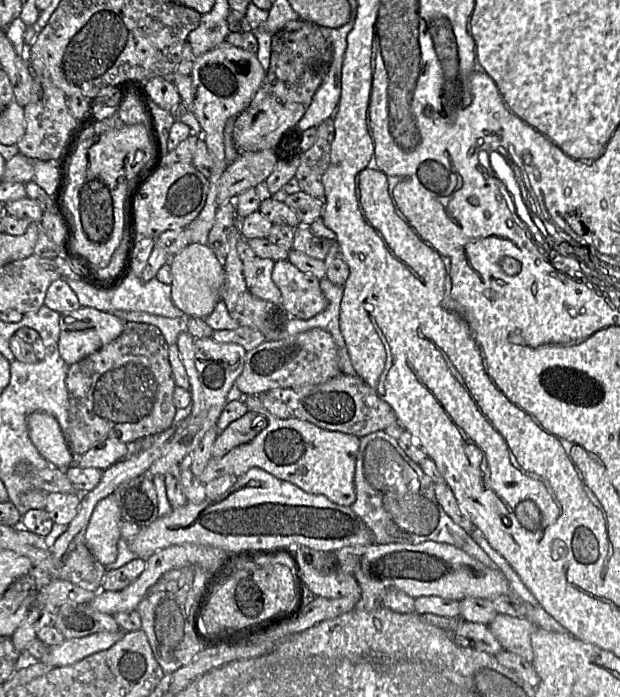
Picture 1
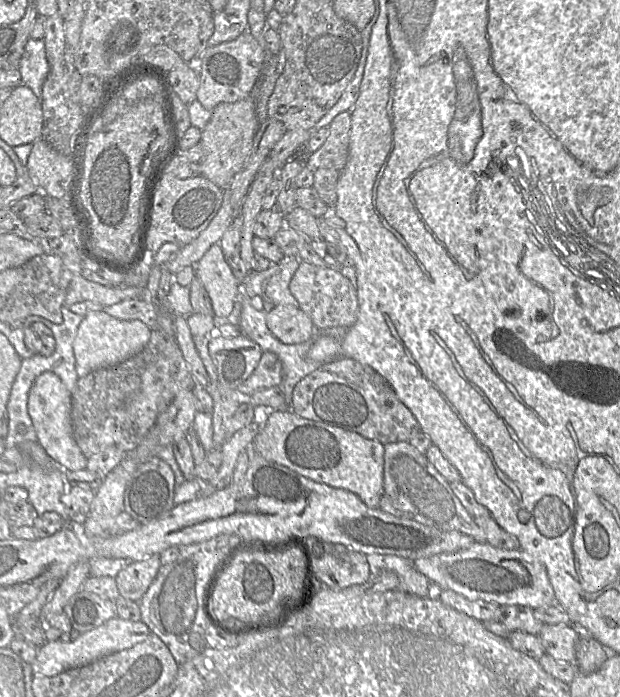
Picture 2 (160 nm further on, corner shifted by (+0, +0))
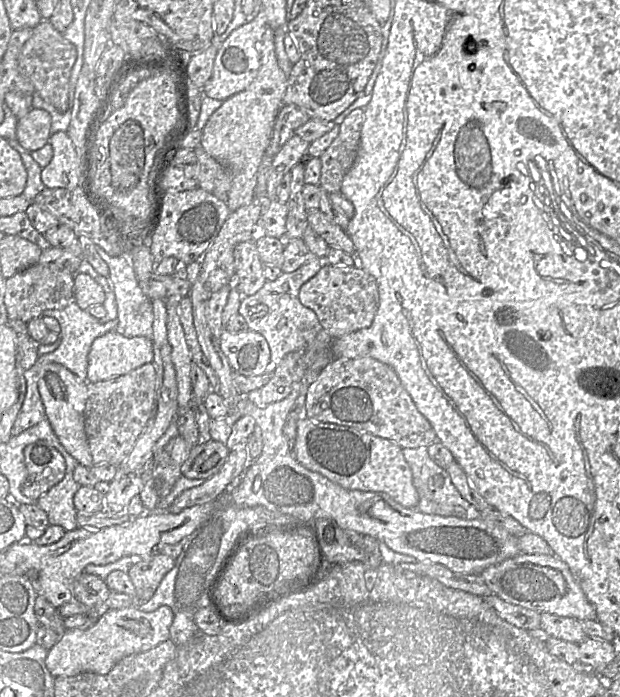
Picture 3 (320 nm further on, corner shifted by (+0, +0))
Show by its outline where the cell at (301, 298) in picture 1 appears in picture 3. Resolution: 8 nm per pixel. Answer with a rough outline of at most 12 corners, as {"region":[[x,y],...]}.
{"region":[[324,263],[298,298],[333,338],[371,326],[377,282]]}

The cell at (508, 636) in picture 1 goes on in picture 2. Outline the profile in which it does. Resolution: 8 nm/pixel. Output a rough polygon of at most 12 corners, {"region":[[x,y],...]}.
{"region":[[544,624],[538,637],[547,655],[576,661],[580,630]]}

